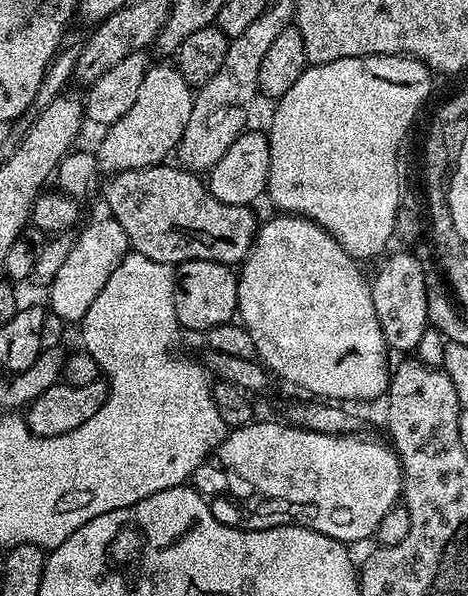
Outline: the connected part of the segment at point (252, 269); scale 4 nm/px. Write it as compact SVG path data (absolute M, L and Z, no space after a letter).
M274 214L270 221L263 223L259 227L258 235L254 238L254 246L250 249L246 259L240 265L238 278L238 310L237 315L240 322L252 334L252 342L256 342L258 351L257 359L271 373L274 372L282 380L287 380L290 384L295 384L298 388L303 388L306 393L314 398L325 398L330 402L350 402L346 400L374 400L385 397L390 386L390 374L392 364L386 361L388 349L386 339L382 333L380 322L376 318L376 306L372 306L372 294L367 277L362 277L359 261L348 255L342 249L341 240L332 238L319 224L314 224L310 220L305 220L302 216L291 216L289 214Z

